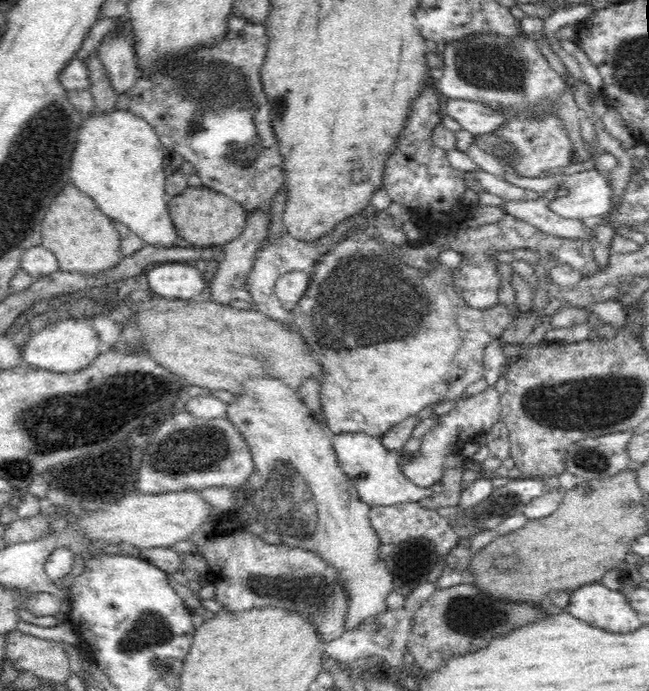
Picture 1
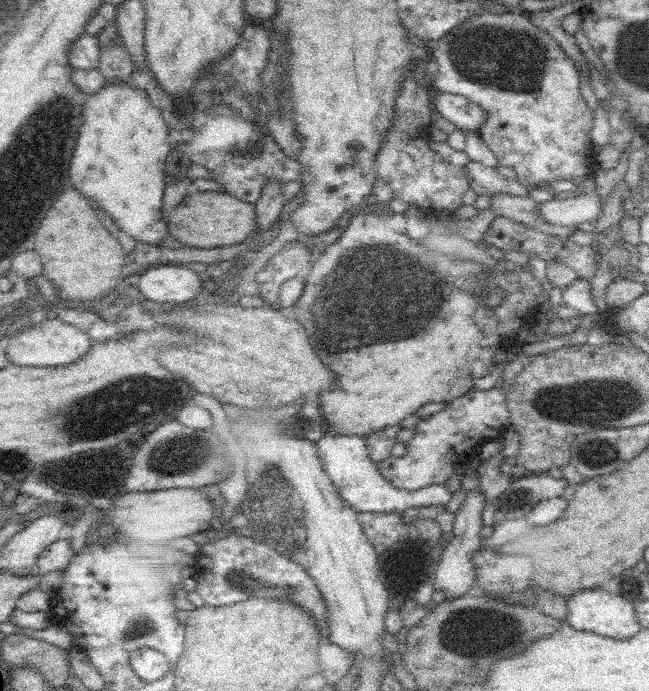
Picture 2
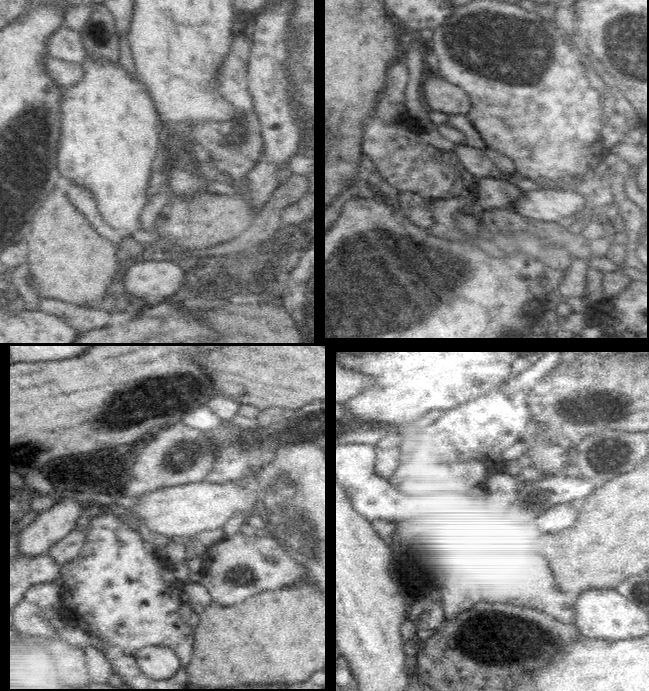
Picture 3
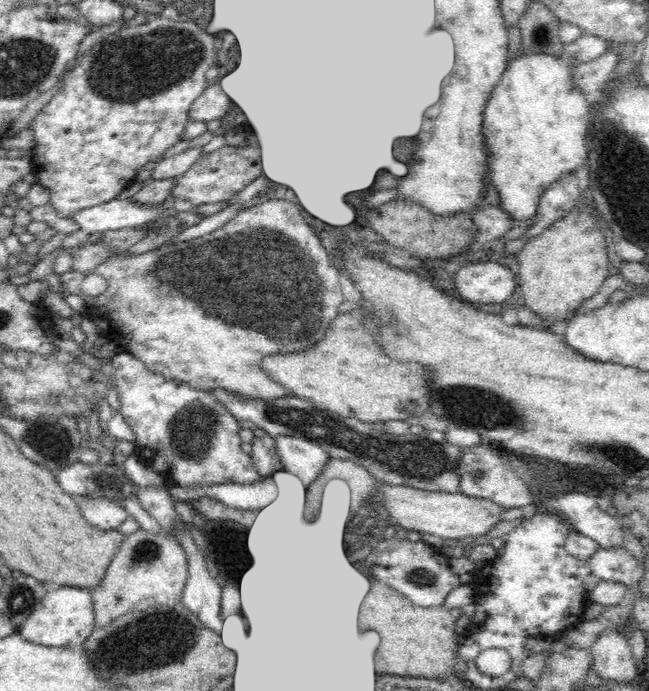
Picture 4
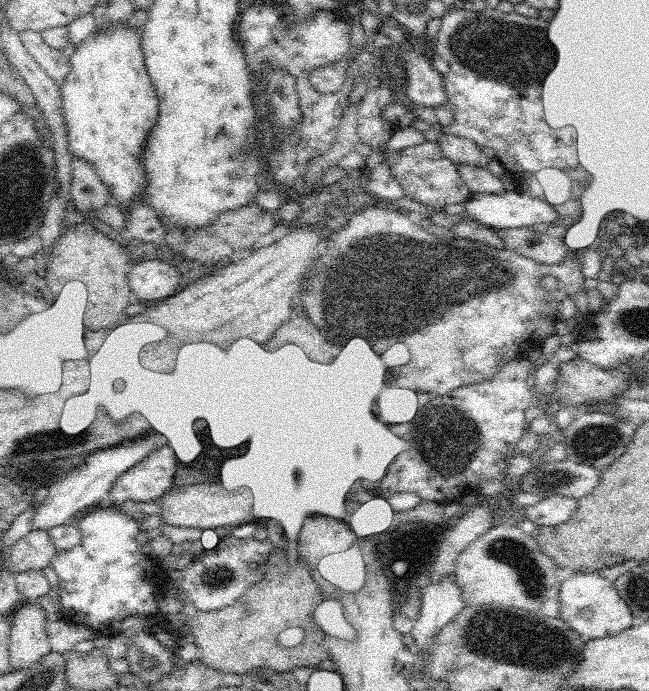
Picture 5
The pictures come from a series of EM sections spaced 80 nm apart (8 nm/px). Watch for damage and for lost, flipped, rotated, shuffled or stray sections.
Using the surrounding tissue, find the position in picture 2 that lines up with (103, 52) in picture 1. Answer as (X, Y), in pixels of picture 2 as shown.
(119, 35)

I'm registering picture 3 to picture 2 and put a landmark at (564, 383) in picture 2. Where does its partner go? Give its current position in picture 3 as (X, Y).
(575, 389)

